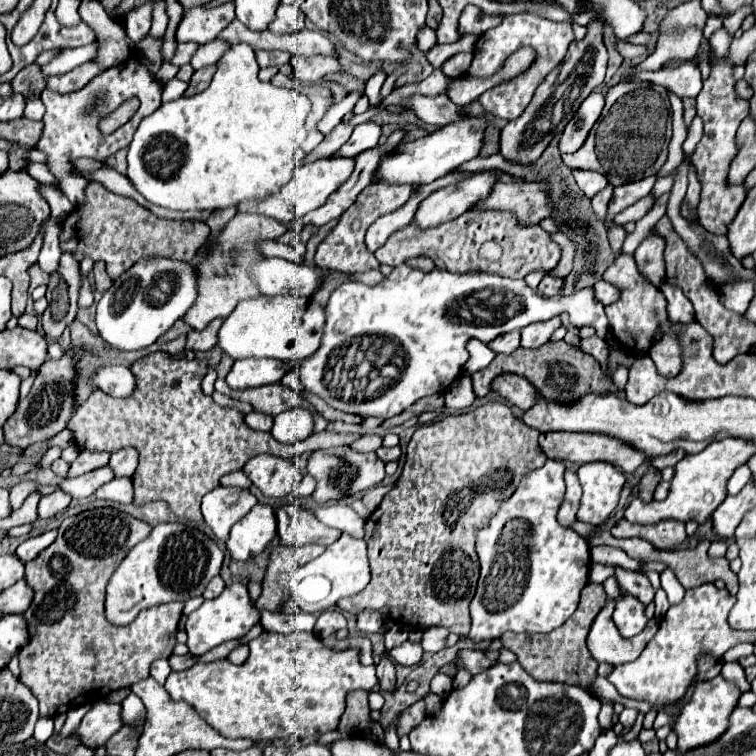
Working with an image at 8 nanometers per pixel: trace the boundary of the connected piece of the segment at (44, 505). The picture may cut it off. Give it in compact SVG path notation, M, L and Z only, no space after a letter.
M56 490L54 494L50 496L44 496L40 500L40 506L38 506L38 516L40 518L52 518L60 512L64 512L64 508L70 504L72 496L68 492L62 492L62 490Z

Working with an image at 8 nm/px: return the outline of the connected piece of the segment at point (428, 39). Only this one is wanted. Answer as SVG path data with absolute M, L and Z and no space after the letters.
M424 26L422 32L418 30L418 34L416 34L416 48L420 52L428 52L432 46L434 46L434 30Z

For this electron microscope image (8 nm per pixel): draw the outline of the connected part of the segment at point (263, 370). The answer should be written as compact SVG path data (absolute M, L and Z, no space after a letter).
M242 358L234 362L232 370L226 376L226 382L232 388L254 388L264 384L276 384L288 374L290 368L294 368L294 364L282 360Z

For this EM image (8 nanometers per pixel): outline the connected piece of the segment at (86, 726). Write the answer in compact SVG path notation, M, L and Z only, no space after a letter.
M98 700L82 718L80 726L72 732L72 736L76 736L78 742L88 748L102 746L114 732L122 728L120 710L120 704Z

